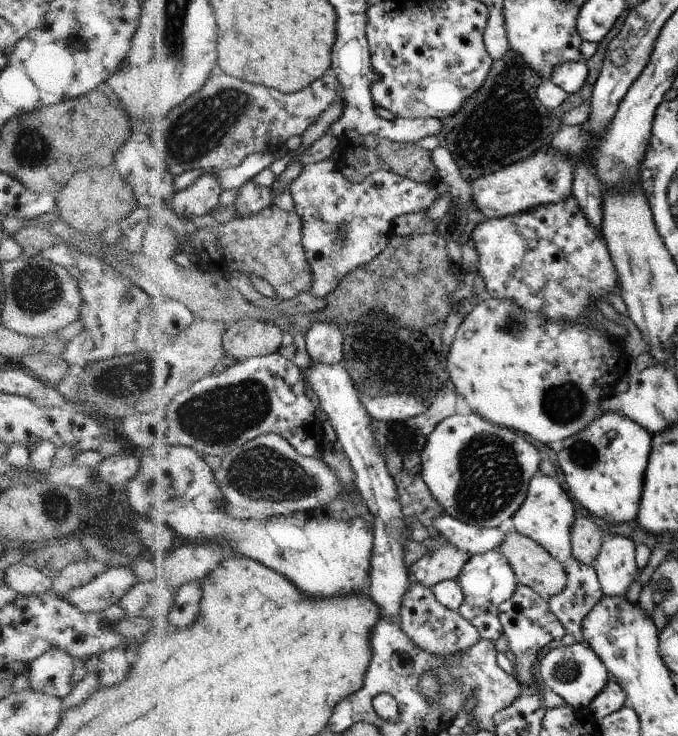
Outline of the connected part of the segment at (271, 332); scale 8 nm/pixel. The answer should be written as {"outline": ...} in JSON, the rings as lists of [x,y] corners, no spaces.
{"outline":[[[244,319],[227,328],[223,347],[227,354],[237,360],[245,361],[277,353],[288,340],[284,330],[276,324]]]}

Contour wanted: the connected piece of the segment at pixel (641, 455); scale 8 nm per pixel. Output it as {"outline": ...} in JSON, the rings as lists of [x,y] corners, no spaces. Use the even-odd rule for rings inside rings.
{"outline":[[[608,410],[581,433],[565,438],[562,444],[562,450],[557,453],[558,464],[574,500],[596,518],[602,518],[610,524],[635,520],[639,513],[642,488],[644,488],[644,472],[652,450],[652,434],[628,415]]]}

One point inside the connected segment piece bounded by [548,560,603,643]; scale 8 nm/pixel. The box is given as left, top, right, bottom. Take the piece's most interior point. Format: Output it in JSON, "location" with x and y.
{"location":[583,590]}

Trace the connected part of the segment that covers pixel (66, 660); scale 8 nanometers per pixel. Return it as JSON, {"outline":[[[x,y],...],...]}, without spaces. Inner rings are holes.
{"outline":[[[51,648],[28,664],[30,689],[65,699],[72,692],[75,662],[69,654]]]}

